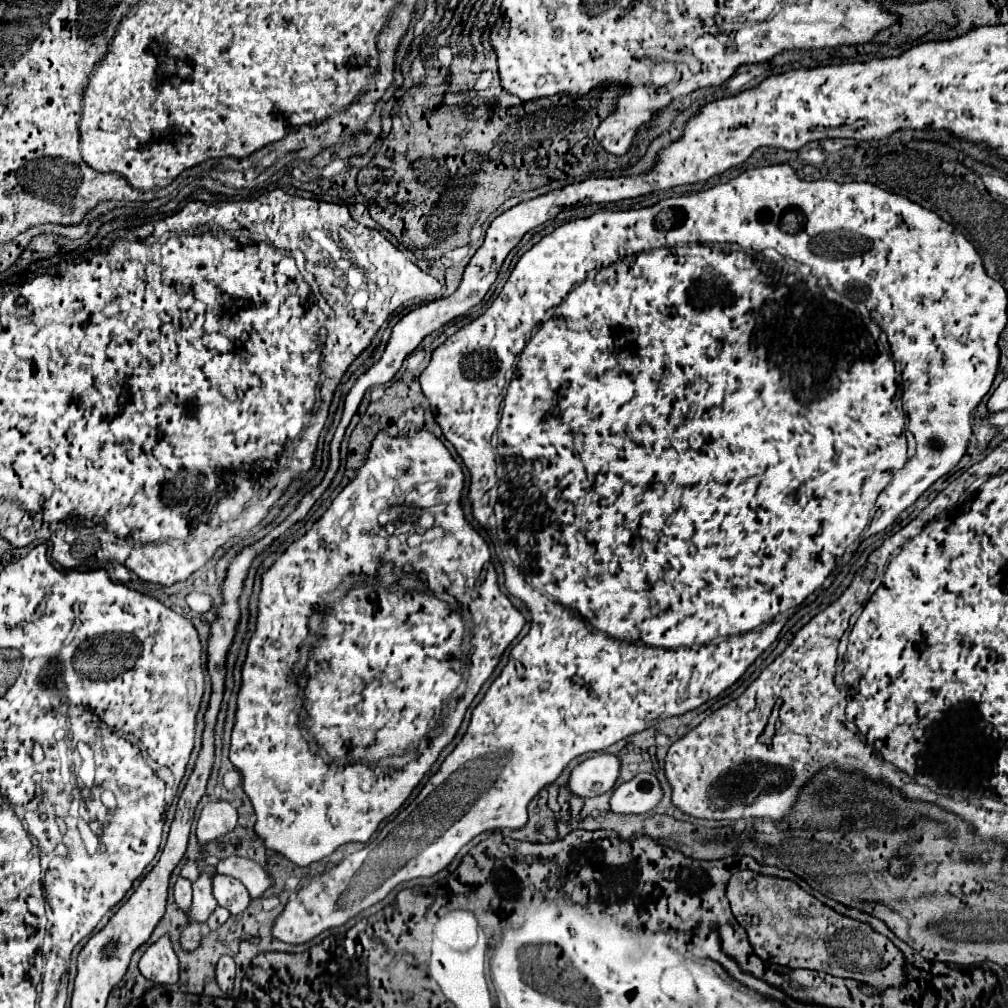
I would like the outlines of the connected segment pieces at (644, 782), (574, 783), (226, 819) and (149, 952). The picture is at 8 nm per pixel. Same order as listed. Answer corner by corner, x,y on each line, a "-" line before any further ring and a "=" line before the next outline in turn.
638,773
634,779
630,779
628,783
622,783
610,797
610,809
618,815
642,815
652,811
658,801
662,799
662,789
658,785
658,779
654,773
=
602,753
596,757
584,759
580,765
572,769
568,791
582,799
602,795
614,787
618,771
620,771
620,761
616,755
=
214,801
204,805
196,829
198,841
208,843
212,839
226,835
236,827
236,821
238,821
238,813
228,801
=
160,937
146,949
140,959
140,973
156,985
172,985
178,981
178,959
168,937

